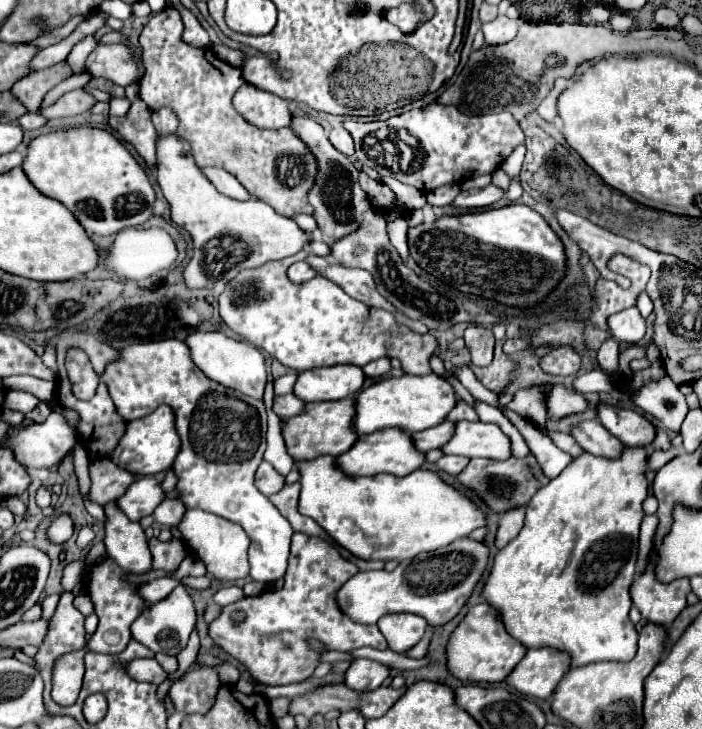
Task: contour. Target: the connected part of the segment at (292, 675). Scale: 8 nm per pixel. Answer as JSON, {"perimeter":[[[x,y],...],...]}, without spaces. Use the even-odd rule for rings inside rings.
{"perimeter":[[[295,532],[291,538],[285,573],[287,580],[283,588],[253,598],[241,598],[239,602],[225,606],[221,616],[209,624],[209,636],[229,656],[239,660],[257,682],[269,686],[285,686],[311,678],[321,652],[313,650],[309,640],[317,640],[325,650],[337,652],[351,652],[361,646],[387,650],[387,640],[375,624],[367,626],[353,622],[337,604],[339,588],[357,572],[359,568],[345,560],[329,542]],[[235,612],[243,612],[245,618],[233,622],[231,616]]]}

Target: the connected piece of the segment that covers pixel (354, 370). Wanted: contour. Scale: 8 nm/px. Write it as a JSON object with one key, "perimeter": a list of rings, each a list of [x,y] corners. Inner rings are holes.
{"perimeter":[[[337,364],[301,372],[293,392],[305,402],[341,400],[357,394],[363,388],[363,382],[365,374],[359,366]]]}

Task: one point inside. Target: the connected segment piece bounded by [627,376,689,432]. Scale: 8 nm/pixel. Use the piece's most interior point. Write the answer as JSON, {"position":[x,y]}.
{"position":[662,398]}

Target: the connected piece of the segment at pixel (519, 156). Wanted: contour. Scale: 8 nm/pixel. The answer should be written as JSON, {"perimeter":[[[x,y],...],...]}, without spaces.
{"perimeter":[[[520,145],[515,149],[515,152],[513,152],[505,162],[503,162],[501,170],[509,176],[509,180],[513,180],[513,178],[517,178],[517,176],[519,176],[519,170],[521,170],[521,164],[523,164],[525,153],[525,145]]]}

